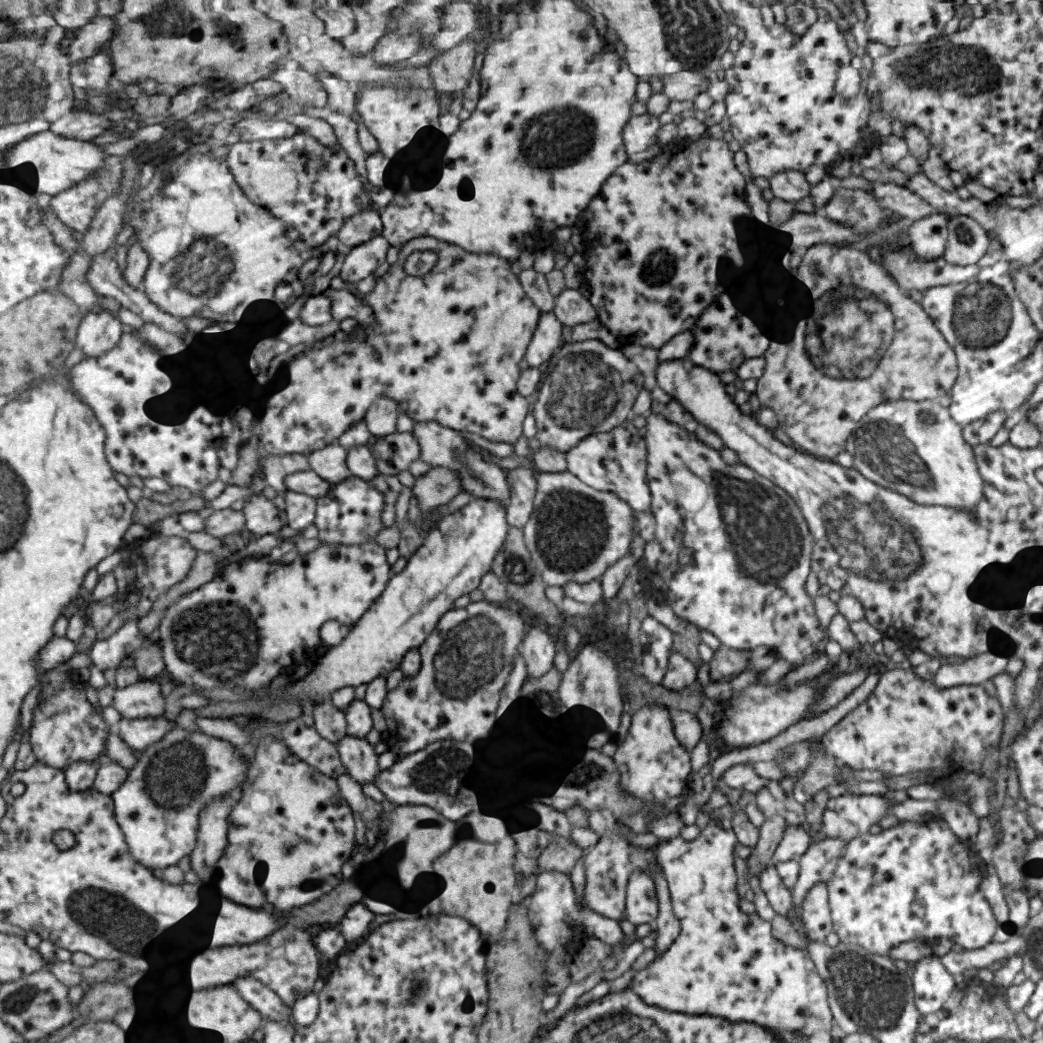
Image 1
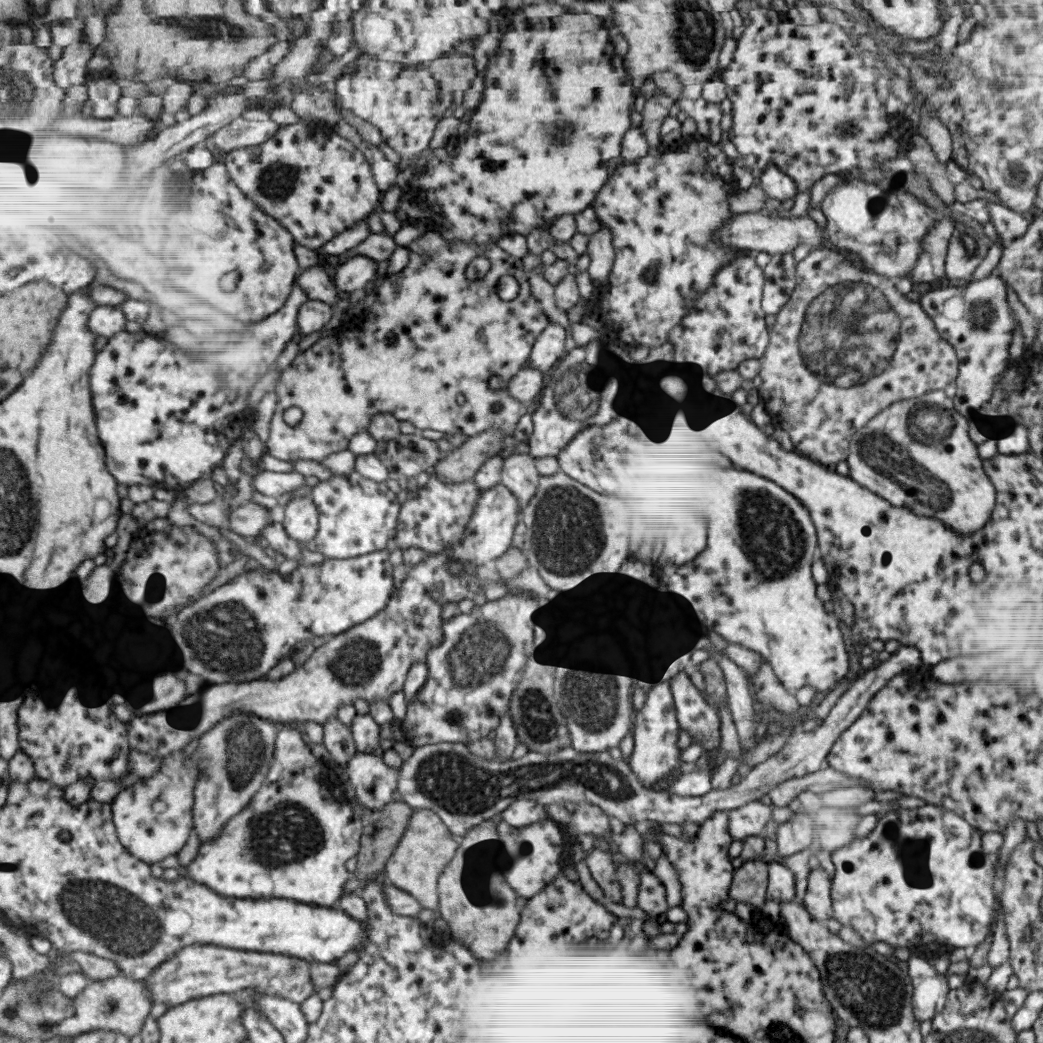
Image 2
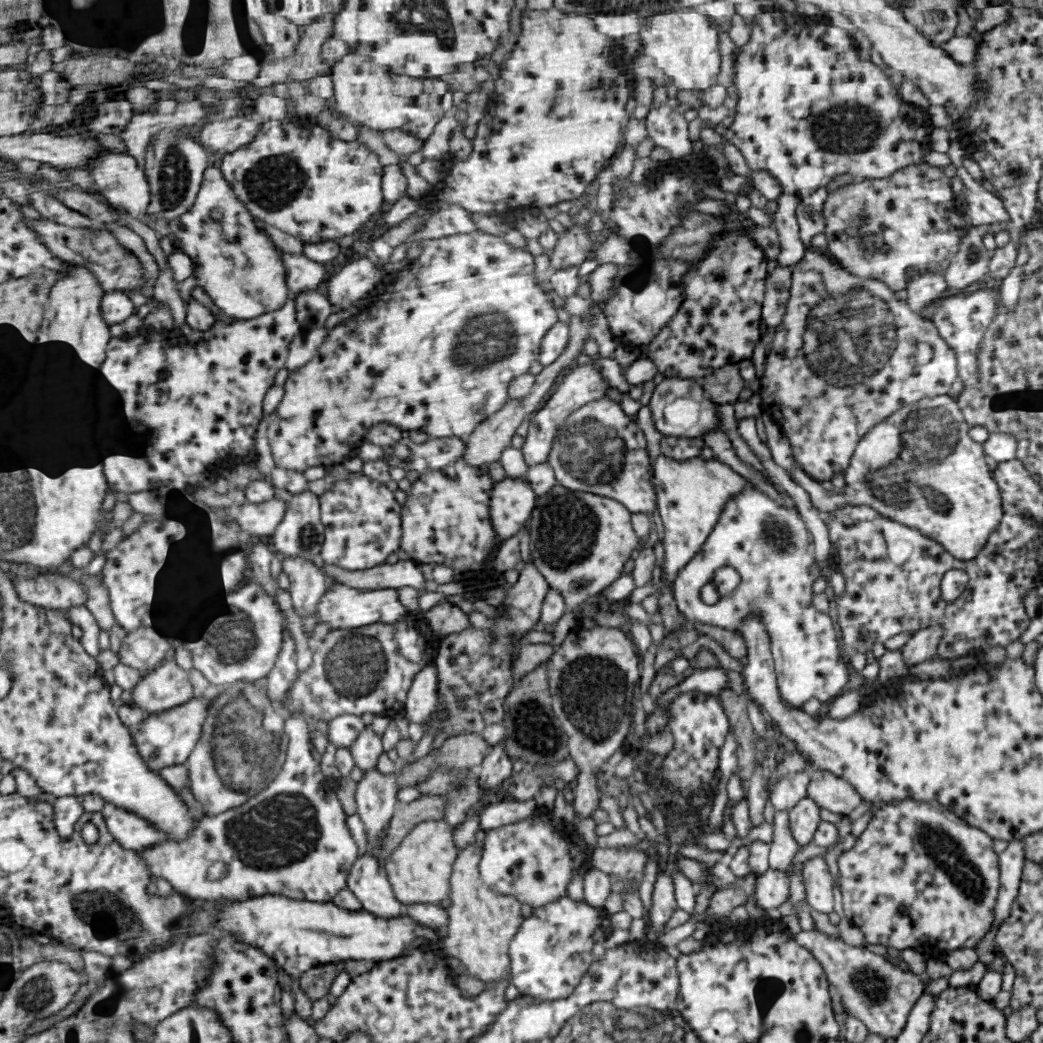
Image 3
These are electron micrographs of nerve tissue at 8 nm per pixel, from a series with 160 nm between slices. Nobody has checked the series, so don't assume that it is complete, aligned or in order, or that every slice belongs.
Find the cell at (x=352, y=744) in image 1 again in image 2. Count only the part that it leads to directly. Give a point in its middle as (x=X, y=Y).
(x=376, y=783)

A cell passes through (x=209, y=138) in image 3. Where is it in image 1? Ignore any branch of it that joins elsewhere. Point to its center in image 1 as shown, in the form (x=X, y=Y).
(x=252, y=130)

